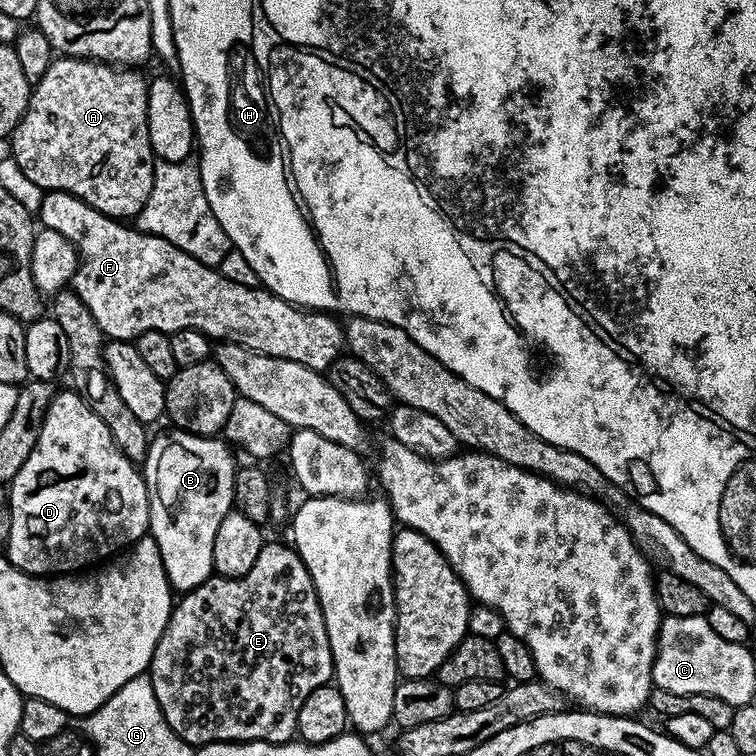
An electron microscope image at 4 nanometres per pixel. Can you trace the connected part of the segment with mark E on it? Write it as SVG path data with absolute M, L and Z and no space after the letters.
M265 543L258 554L258 562L250 566L245 576L217 576L215 574L201 582L190 592L185 592L175 601L168 624L164 628L162 638L152 655L152 663L148 666L147 675L152 678L154 698L158 698L158 706L162 706L162 714L166 722L179 734L186 743L193 746L218 744L221 742L251 742L261 740L267 744L286 744L297 735L296 723L298 710L302 710L302 702L310 698L318 686L329 683L333 679L332 647L326 634L326 622L318 602L318 594L314 590L314 582L296 553L295 547L284 544Z

